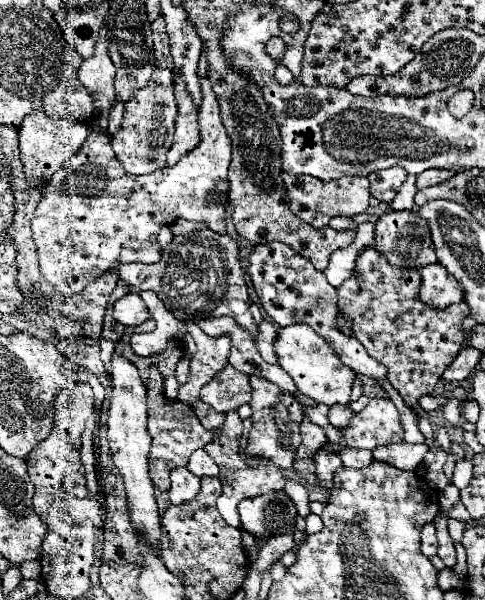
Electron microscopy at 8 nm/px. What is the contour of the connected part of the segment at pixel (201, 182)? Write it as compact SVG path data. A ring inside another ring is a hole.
M200 56L198 64L198 80L202 86L202 106L198 114L200 122L200 144L180 158L178 164L158 168L148 176L132 176L124 172L122 162L116 158L110 136L104 132L92 132L82 148L54 174L48 188L44 188L44 194L40 198L40 204L34 212L34 246L40 254L40 266L50 266L50 274L64 274L76 278L76 288L84 290L94 278L98 278L102 272L112 270L118 266L118 262L143 262L145 264L156 263L162 256L162 248L156 240L158 230L162 226L174 224L180 218L204 222L216 232L226 232L226 218L228 218L228 206L220 202L208 202L210 194L216 194L220 198L228 198L228 194L218 192L218 182L228 180L228 168L230 168L230 140L226 136L226 128L222 124L220 108L218 108L218 96L214 96L210 80L206 80L206 56Z

